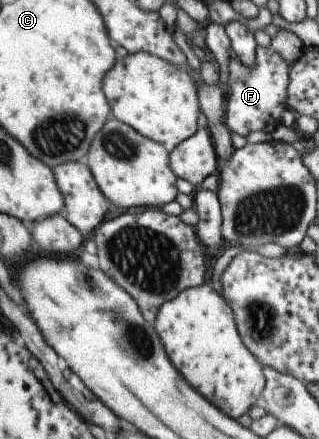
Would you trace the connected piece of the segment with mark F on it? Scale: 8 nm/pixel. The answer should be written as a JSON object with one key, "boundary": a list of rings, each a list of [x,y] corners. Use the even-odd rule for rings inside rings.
{"boundary":[[[269,44],[256,46],[254,63],[245,66],[237,55],[231,55],[227,49],[227,85],[229,98],[225,106],[225,124],[230,132],[247,136],[251,131],[273,130],[280,124],[280,114],[287,108],[285,102],[286,88],[289,84],[289,63]]]}

